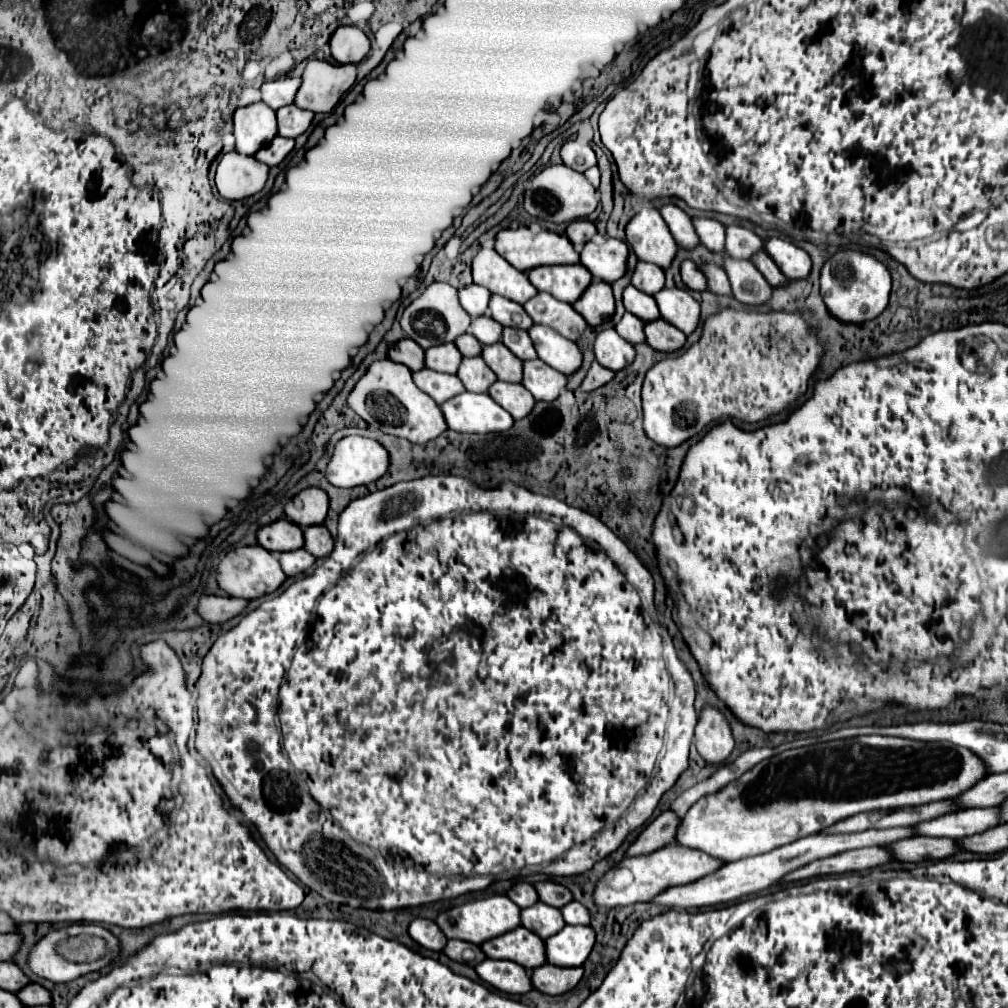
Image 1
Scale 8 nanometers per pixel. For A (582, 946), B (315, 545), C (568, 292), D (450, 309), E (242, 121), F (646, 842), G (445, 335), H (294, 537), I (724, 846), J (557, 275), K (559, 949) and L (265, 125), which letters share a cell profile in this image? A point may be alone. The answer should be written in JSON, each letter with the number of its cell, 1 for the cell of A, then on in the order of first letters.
{"A":1,"B":2,"C":3,"D":4,"E":5,"F":6,"G":4,"H":7,"I":8,"J":3,"K":1,"L":5}

